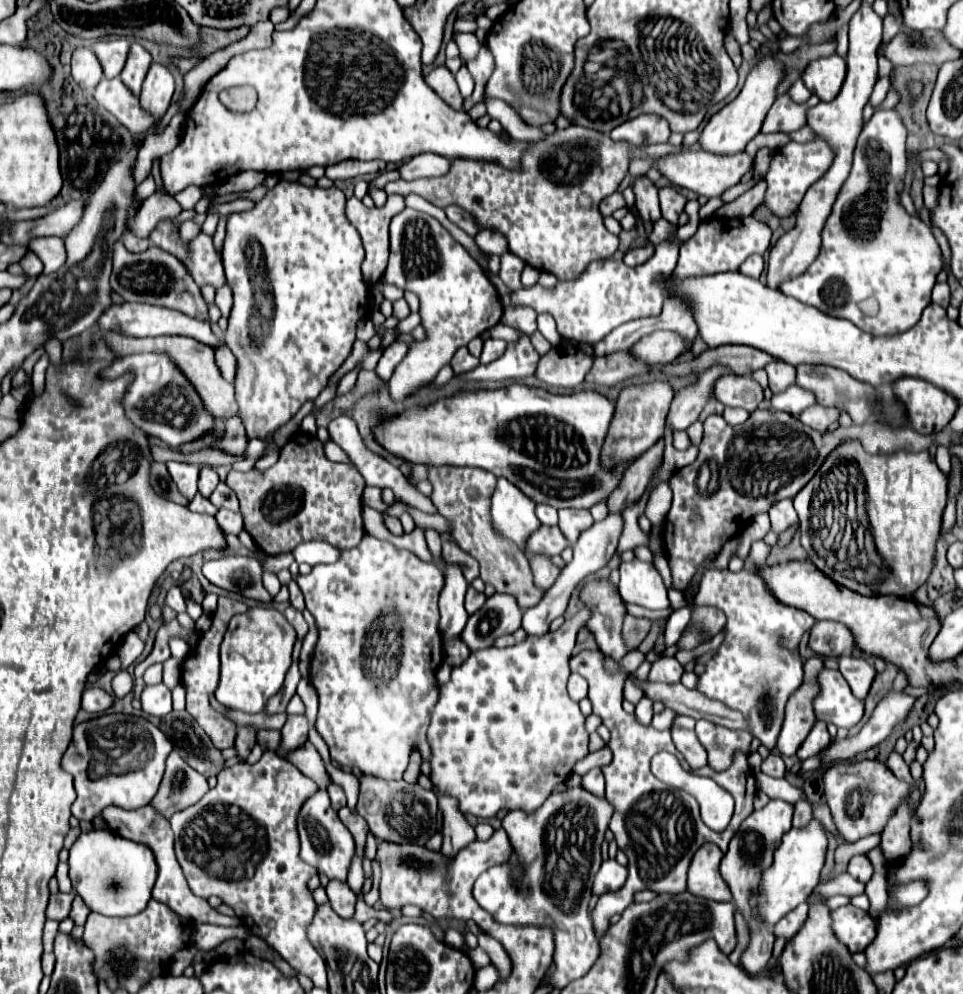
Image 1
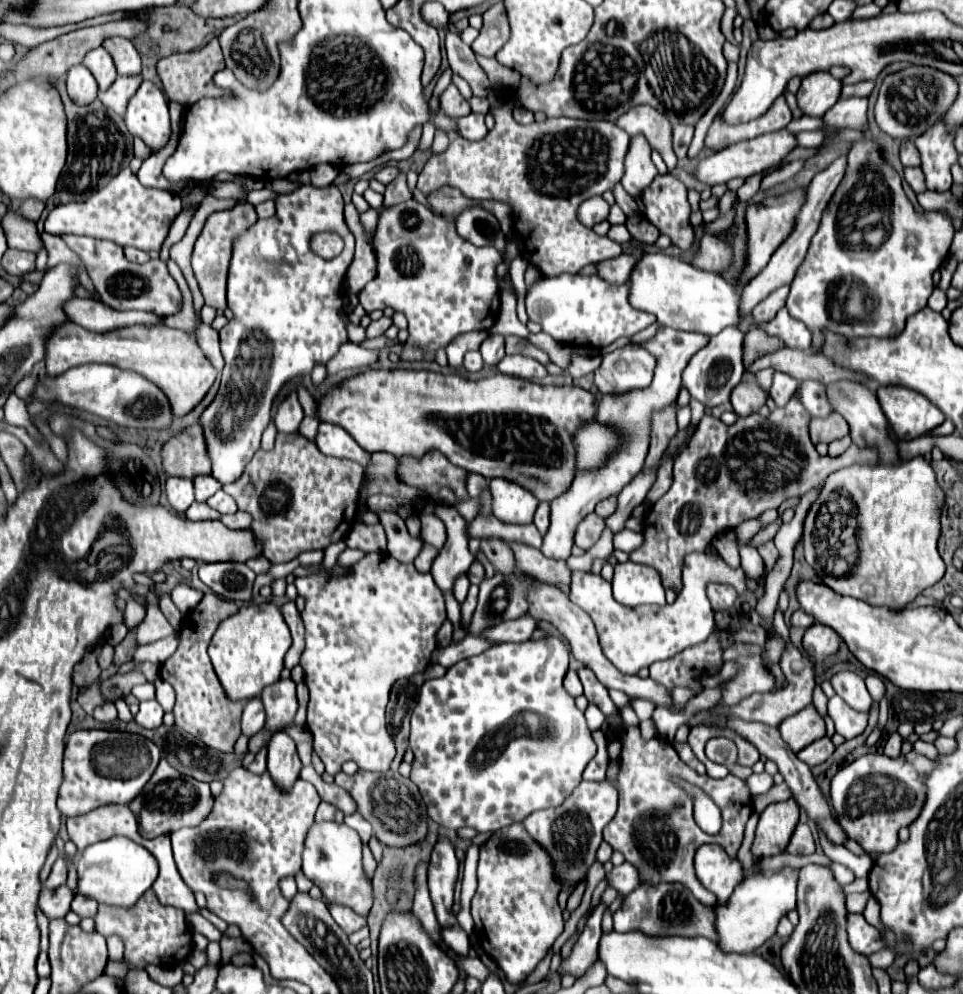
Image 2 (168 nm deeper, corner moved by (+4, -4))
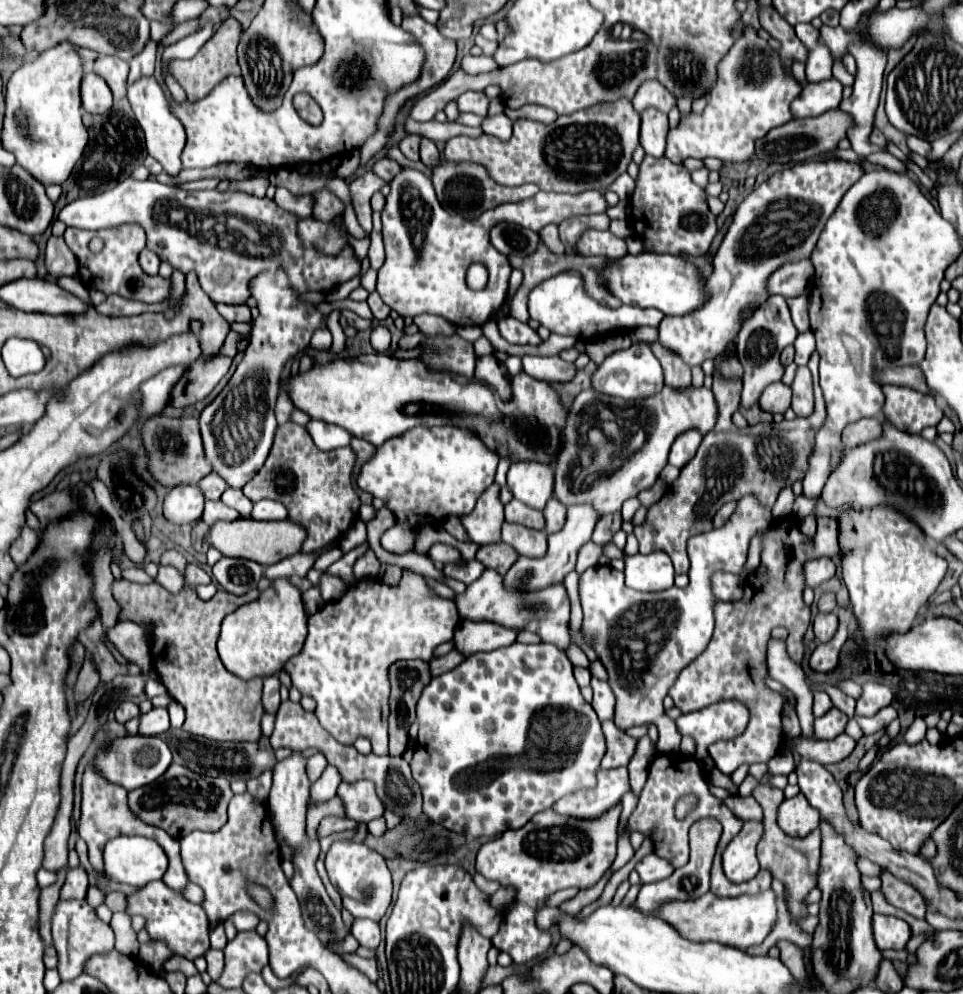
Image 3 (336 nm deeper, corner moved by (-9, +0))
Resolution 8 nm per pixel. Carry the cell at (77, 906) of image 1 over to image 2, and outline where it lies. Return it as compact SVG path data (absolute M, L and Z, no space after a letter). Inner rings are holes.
M77 895L77 897L73 899L71 909L73 909L77 915L81 915L81 917L95 917L95 913L97 913L97 901L95 901L95 899L89 899L89 897L85 897L85 895Z

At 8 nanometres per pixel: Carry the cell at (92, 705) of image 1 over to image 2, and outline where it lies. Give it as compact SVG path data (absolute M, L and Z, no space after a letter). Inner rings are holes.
M105 703L105 705L101 705L101 707L95 709L93 717L97 721L101 721L101 723L109 723L109 721L115 721L117 719L117 709L115 709L113 703Z

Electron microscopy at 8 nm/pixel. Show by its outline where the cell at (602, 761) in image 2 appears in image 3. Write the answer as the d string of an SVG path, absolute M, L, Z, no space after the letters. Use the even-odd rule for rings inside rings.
M604 721L602 731L606 737L606 745L608 745L608 751L602 759L602 769L628 765L628 761L634 753L634 747L636 747L636 739L628 737L622 729L618 729L614 725L614 721Z

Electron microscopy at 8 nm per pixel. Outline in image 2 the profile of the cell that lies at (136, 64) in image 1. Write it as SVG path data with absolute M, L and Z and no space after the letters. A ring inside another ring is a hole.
M109 37L103 41L103 47L111 53L119 75L137 75L141 73L141 57L135 45L125 37Z

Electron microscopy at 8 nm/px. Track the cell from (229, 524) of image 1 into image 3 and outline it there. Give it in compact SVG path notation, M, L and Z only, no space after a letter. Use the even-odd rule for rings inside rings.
M262 499L262 501L256 501L254 503L254 509L250 513L250 519L256 519L256 521L280 521L280 519L286 519L286 507L272 501L272 499Z

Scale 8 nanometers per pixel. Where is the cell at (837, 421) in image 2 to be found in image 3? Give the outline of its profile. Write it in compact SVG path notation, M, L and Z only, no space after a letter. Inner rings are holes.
M864 417L856 423L850 423L844 431L842 431L842 443L846 447L856 447L860 443L878 439L882 433L882 423L876 417Z

